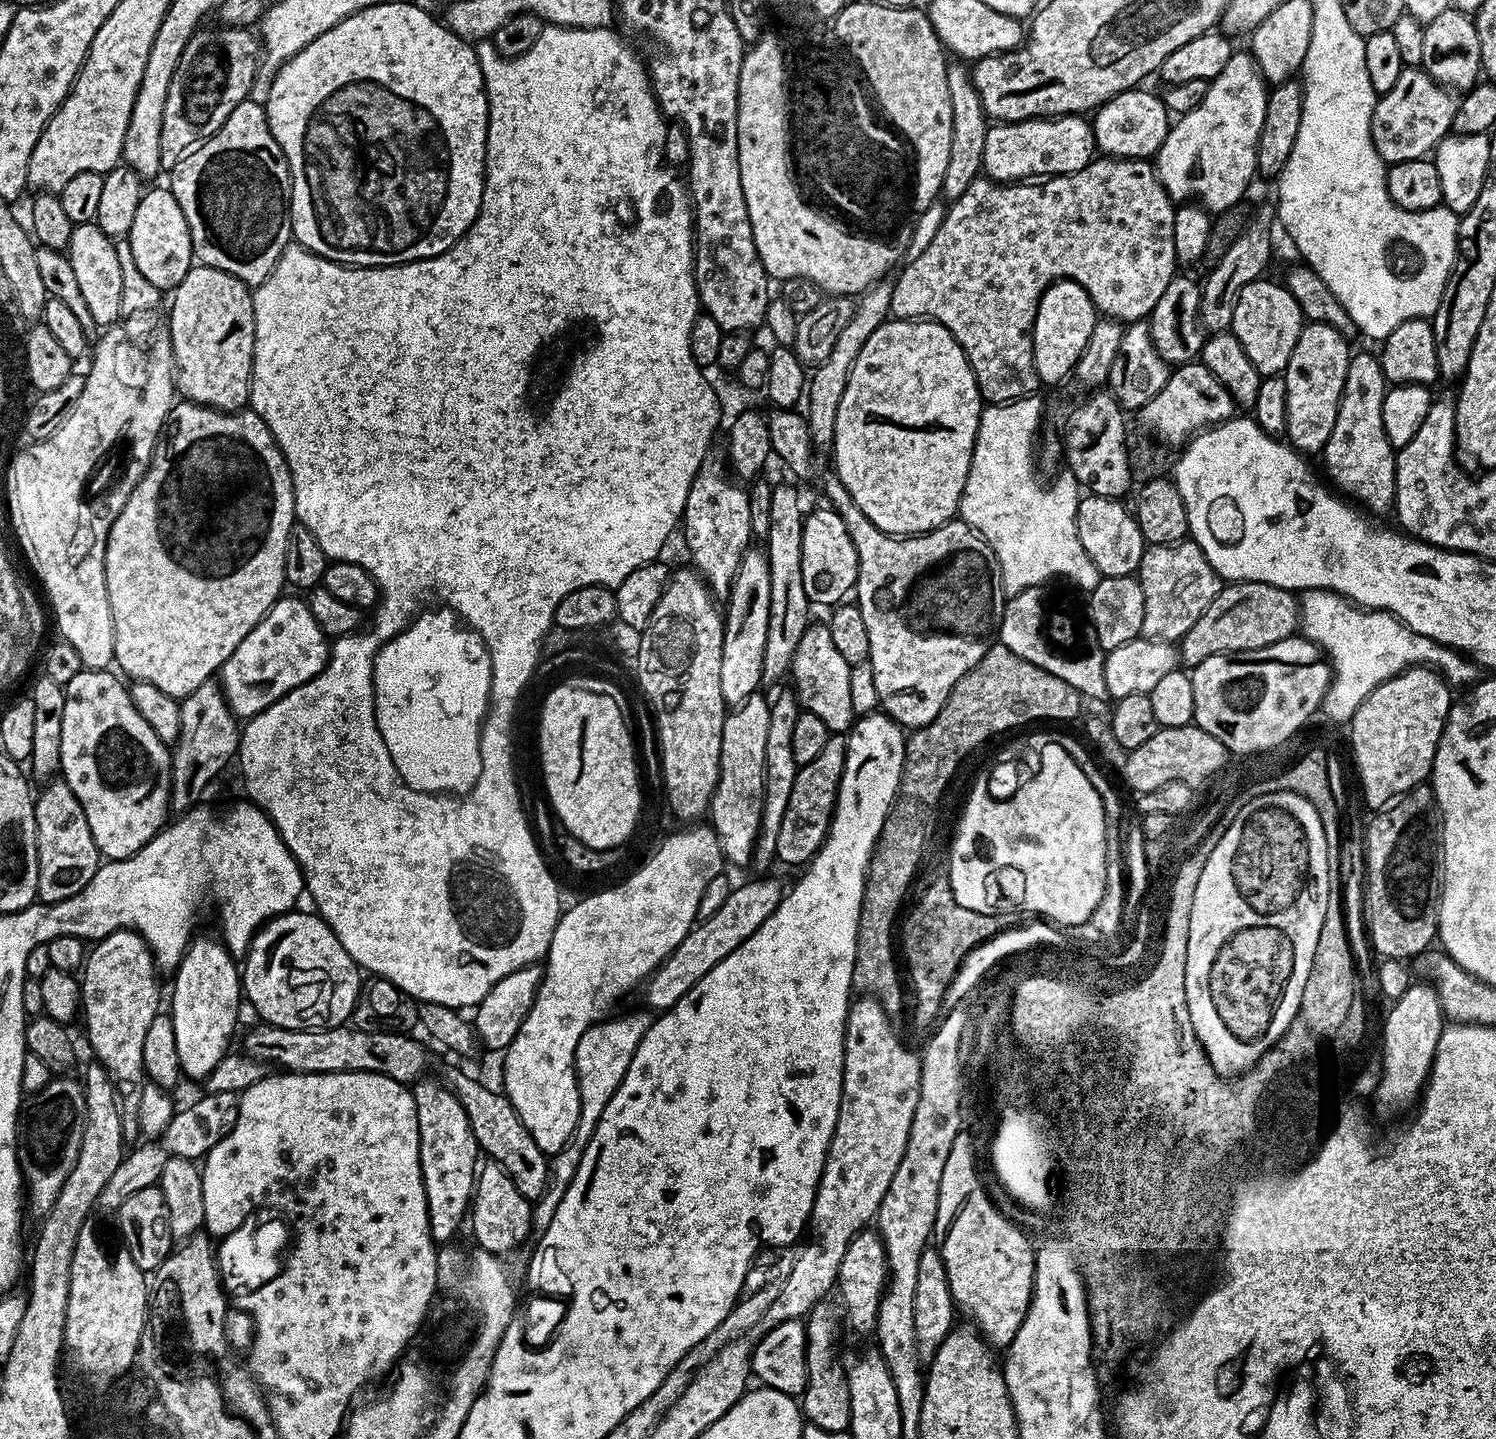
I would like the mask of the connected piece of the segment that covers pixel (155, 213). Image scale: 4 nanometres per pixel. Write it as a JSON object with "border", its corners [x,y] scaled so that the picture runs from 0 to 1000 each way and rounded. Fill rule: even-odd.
{"border":[[[100,130],[97,133],[90,149],[90,157],[87,157],[84,166],[92,188],[95,188],[95,191],[108,202],[118,200],[130,185],[126,155],[122,149],[122,143],[119,143],[116,135],[112,130]]]}

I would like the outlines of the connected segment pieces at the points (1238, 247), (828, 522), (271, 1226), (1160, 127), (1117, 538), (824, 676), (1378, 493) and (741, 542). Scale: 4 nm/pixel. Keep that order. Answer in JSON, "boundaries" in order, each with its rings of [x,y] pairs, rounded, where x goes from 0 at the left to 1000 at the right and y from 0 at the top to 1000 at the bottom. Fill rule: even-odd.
{"boundaries":[[[[845,147],[841,148],[840,150],[839,148],[838,151],[835,152],[829,165],[821,172],[820,177],[817,177],[817,179],[814,183],[809,184],[808,189],[810,190],[808,190],[807,195],[804,195],[802,204],[802,224],[808,231],[820,231],[823,229],[824,222],[825,221],[825,213],[828,213],[828,204],[830,204],[830,199],[843,194],[847,190],[845,188],[847,188],[848,183],[850,181],[850,156],[852,158],[851,151],[848,150]]],[[[555,352],[539,356],[536,366],[536,408],[543,420],[559,421],[570,411],[574,402],[574,382],[566,363]]],[[[166,846],[162,852],[159,852],[159,855],[146,862],[144,868],[144,881],[147,883],[147,891],[150,899],[155,900],[156,898],[156,901],[160,902],[172,896],[187,883],[189,871],[194,863],[194,855],[189,847],[184,847],[178,848],[171,853],[170,847]]],[[[764,60],[754,61],[732,76],[729,81],[733,102],[739,109],[764,111],[772,109],[782,88],[782,79],[775,66],[764,64]]],[[[725,343],[722,345],[719,365],[721,377],[731,391],[736,400],[756,400],[761,395],[766,377],[759,358],[751,353],[748,347],[742,345]]],[[[541,433],[529,458],[529,477],[532,482],[532,486],[535,487],[535,493],[541,496],[547,496],[547,499],[552,502],[554,509],[556,510],[566,509],[574,500],[571,490],[568,488],[569,465],[570,462],[567,461],[566,457],[563,457],[563,454],[558,450],[553,433]]],[[[919,244],[909,245],[907,247],[906,245],[901,252],[894,290],[892,290],[892,299],[884,315],[888,325],[887,333],[899,345],[917,357],[925,356],[927,353],[928,355],[933,350],[933,314],[924,296],[924,279],[928,269],[922,247]]],[[[481,310],[474,311],[461,338],[456,359],[457,375],[463,386],[462,394],[467,397],[473,407],[474,411],[479,416],[488,414],[494,392],[504,375],[501,366],[500,342],[497,339],[495,340],[495,337],[491,333],[486,334],[486,331],[488,331],[488,328],[485,325],[485,312]]]]}

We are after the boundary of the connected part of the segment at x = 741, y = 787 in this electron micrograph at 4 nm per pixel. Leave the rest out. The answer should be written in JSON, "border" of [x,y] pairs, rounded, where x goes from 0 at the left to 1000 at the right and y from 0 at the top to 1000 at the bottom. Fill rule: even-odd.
{"border":[[[508,482],[499,485],[484,498],[481,540],[476,552],[475,574],[479,577],[480,585],[487,601],[498,600],[503,597],[503,591],[508,579],[511,559],[511,533],[512,532],[512,509],[515,508],[515,489]]]}

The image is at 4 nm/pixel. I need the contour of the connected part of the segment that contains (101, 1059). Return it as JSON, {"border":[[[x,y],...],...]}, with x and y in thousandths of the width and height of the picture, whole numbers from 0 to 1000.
{"border":[[[84,646],[74,648],[71,652],[64,654],[58,659],[56,672],[53,676],[53,699],[55,710],[59,716],[59,726],[61,728],[64,739],[69,741],[71,746],[78,756],[78,763],[80,765],[82,774],[82,788],[84,793],[91,794],[94,792],[92,771],[94,768],[95,759],[98,753],[96,739],[95,738],[95,726],[100,714],[100,710],[108,703],[107,700],[107,681],[104,672],[104,665],[102,659],[92,648]]]}

